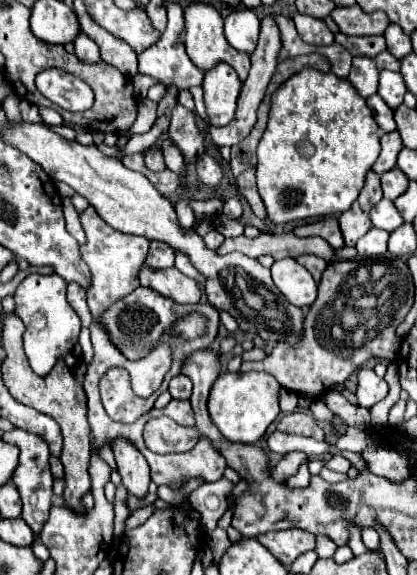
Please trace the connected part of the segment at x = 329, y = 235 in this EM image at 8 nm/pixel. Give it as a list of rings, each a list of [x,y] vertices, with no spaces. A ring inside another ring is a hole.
[[[326,218],[326,220],[320,220],[320,222],[298,226],[294,230],[294,234],[296,236],[322,236],[336,250],[344,246],[344,238],[340,234],[340,226],[338,226],[336,218]]]

